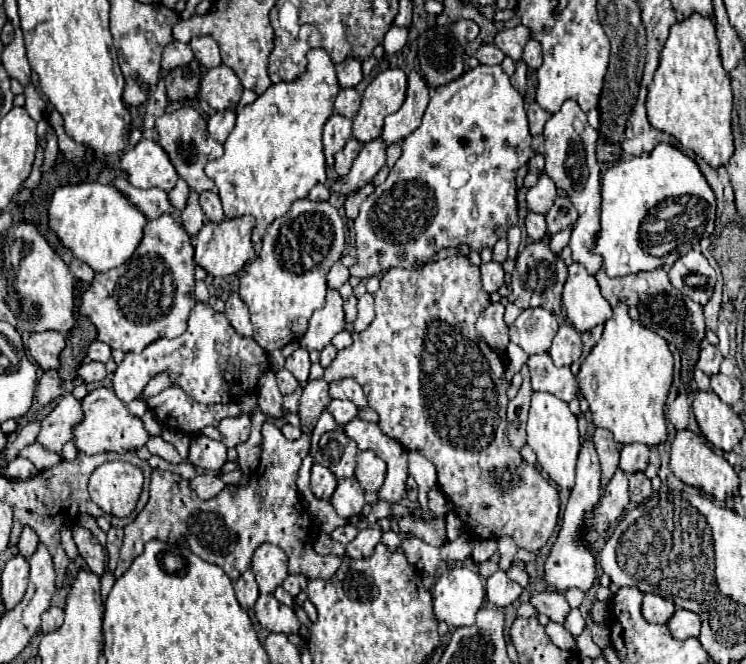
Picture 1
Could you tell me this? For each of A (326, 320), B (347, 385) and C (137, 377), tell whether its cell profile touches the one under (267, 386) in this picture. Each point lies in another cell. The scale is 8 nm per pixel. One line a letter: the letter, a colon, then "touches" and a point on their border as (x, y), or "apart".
A: apart
B: apart
C: touches (259, 379)

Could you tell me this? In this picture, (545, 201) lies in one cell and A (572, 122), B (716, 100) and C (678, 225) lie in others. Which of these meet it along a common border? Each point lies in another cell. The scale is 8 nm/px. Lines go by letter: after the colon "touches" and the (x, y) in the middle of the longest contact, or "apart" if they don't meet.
A: touches (550, 178)
B: apart
C: apart

